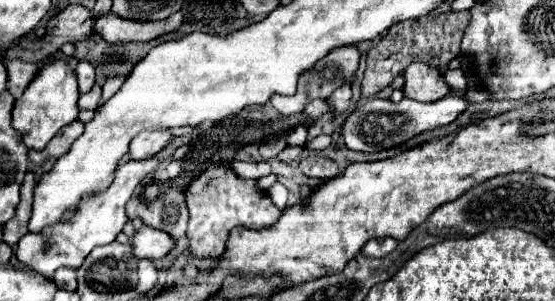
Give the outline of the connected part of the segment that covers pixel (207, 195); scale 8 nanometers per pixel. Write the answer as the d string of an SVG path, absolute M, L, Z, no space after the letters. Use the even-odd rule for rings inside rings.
M211 165L207 173L185 189L185 197L189 207L187 237L191 241L191 251L197 257L219 259L233 227L263 229L273 225L281 215L281 209L277 209L263 191L255 189L253 179L237 177L229 165Z

